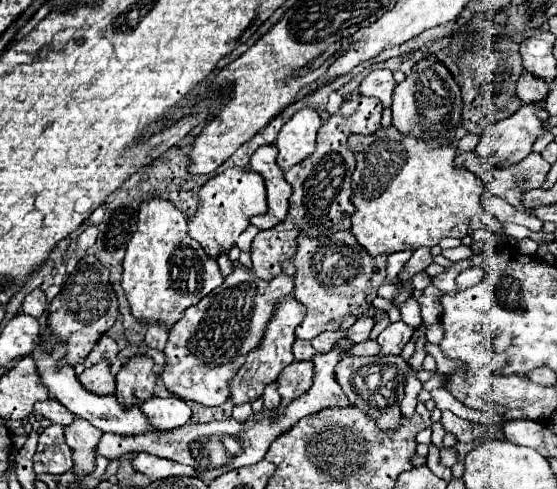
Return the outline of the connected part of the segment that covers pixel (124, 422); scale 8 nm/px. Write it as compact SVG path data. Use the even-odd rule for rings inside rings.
M41 338L41 344L39 344L39 346L35 348L35 352L33 352L33 356L35 356L35 360L37 360L37 370L39 370L41 382L47 386L49 394L51 394L55 400L59 400L69 412L77 414L79 418L89 420L89 422L91 422L95 428L99 428L101 432L113 432L113 434L121 434L121 436L137 436L137 434L145 434L145 432L149 432L149 430L155 430L155 428L149 424L147 416L141 412L139 406L123 408L123 406L117 402L115 396L97 396L97 394L93 394L93 392L87 392L87 390L79 384L79 380L77 380L77 376L75 376L75 372L73 372L71 366L59 366L59 362L65 360L65 352L67 352L65 344L55 344L53 350L47 352L43 338Z

